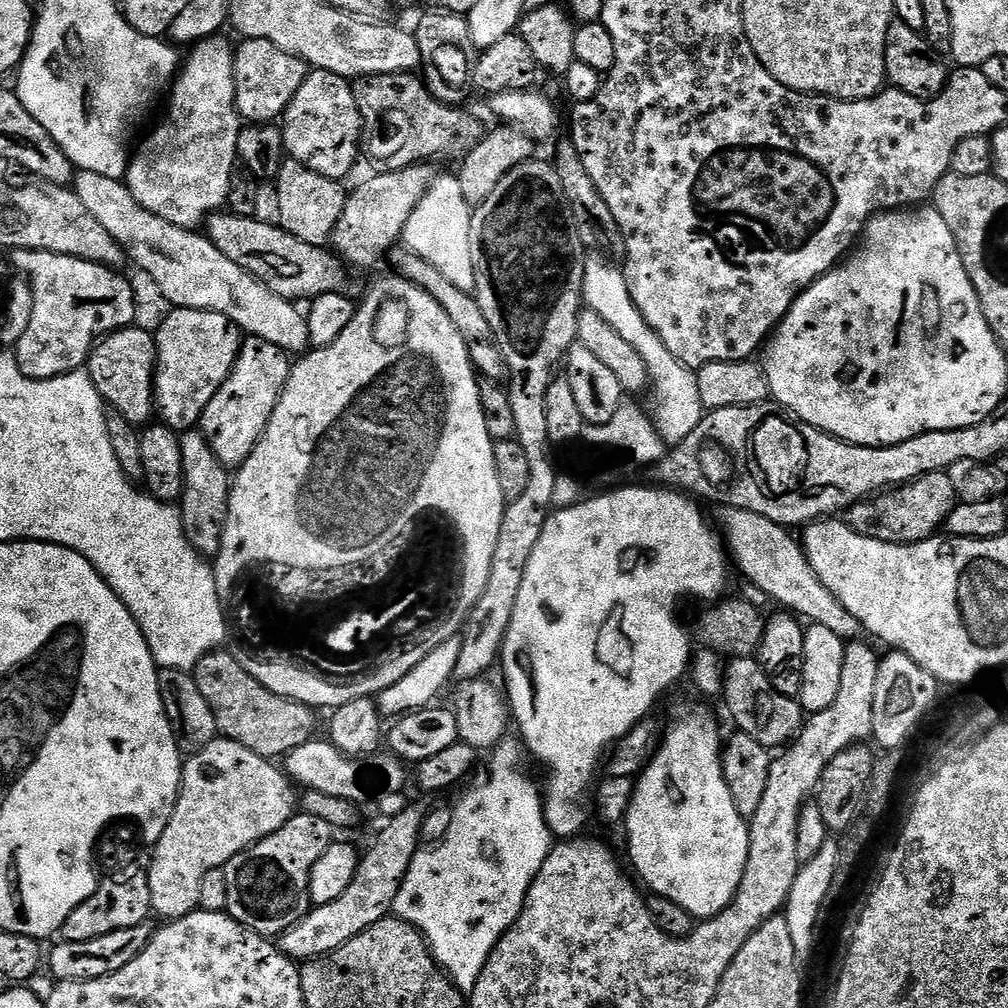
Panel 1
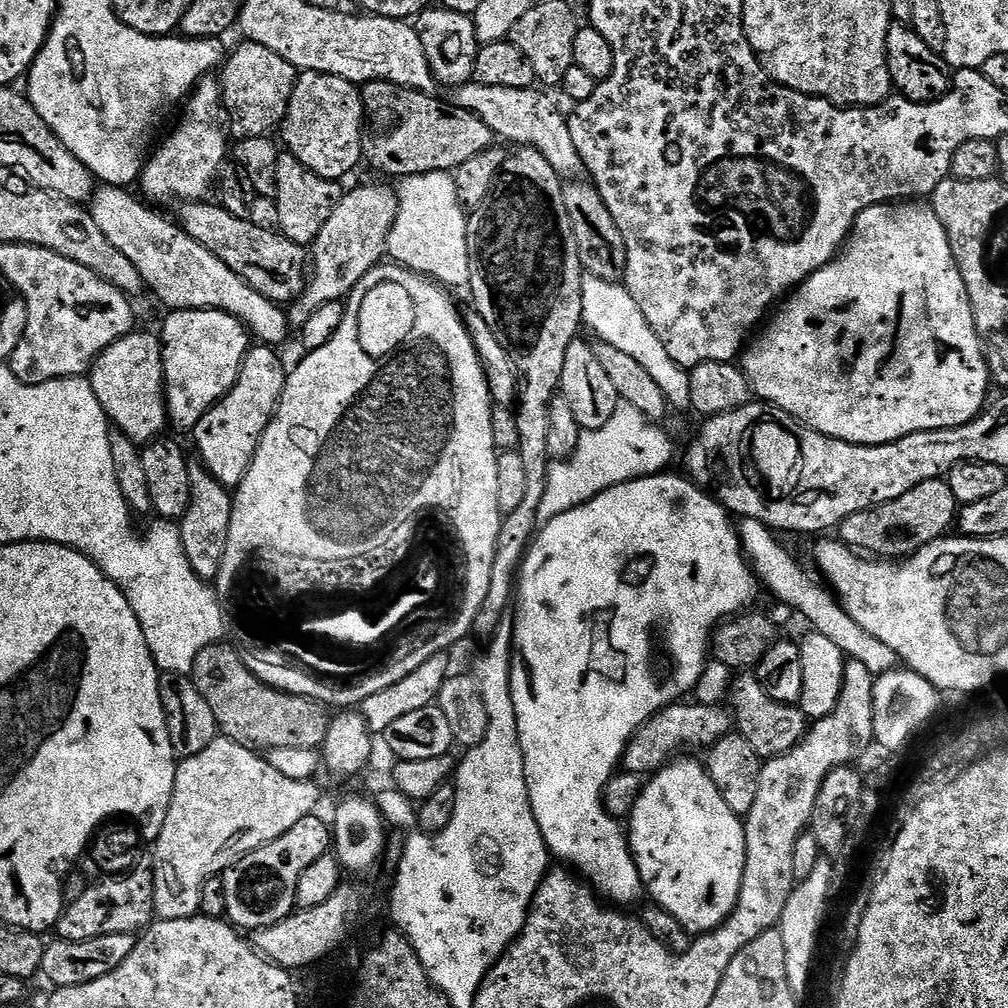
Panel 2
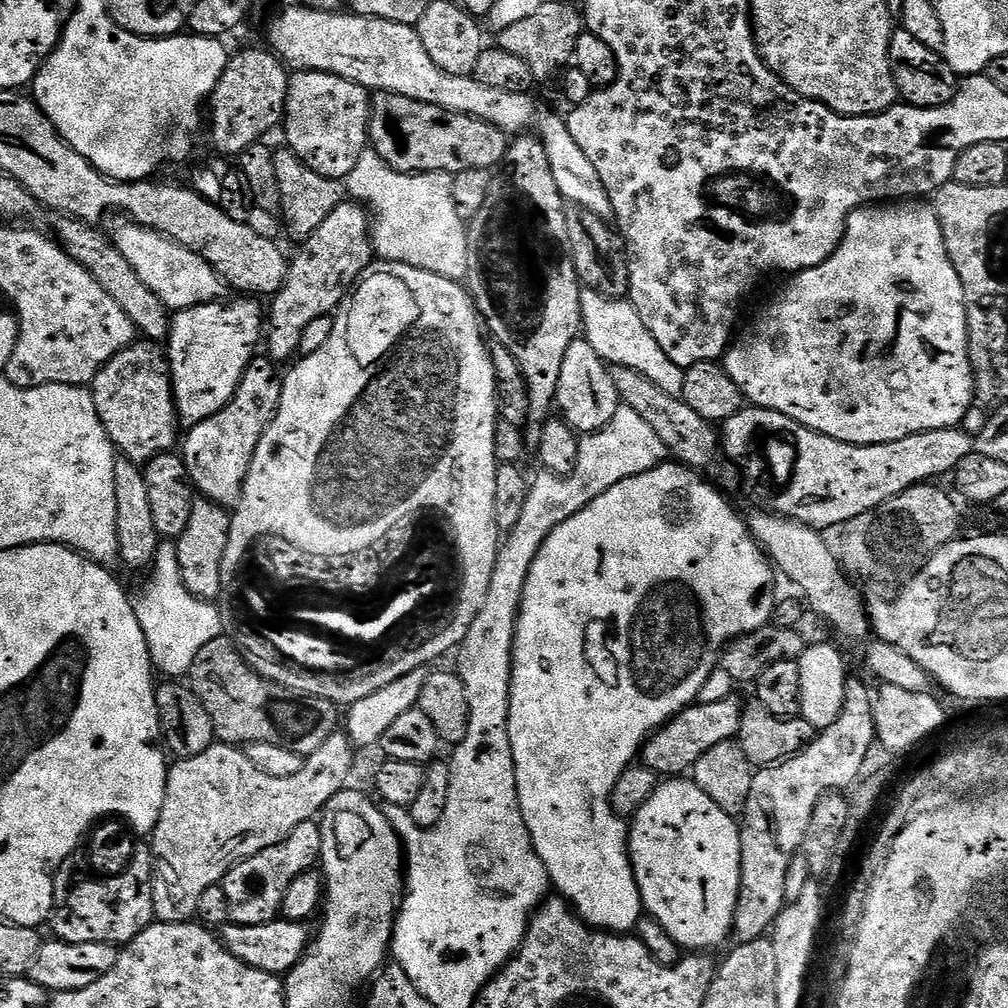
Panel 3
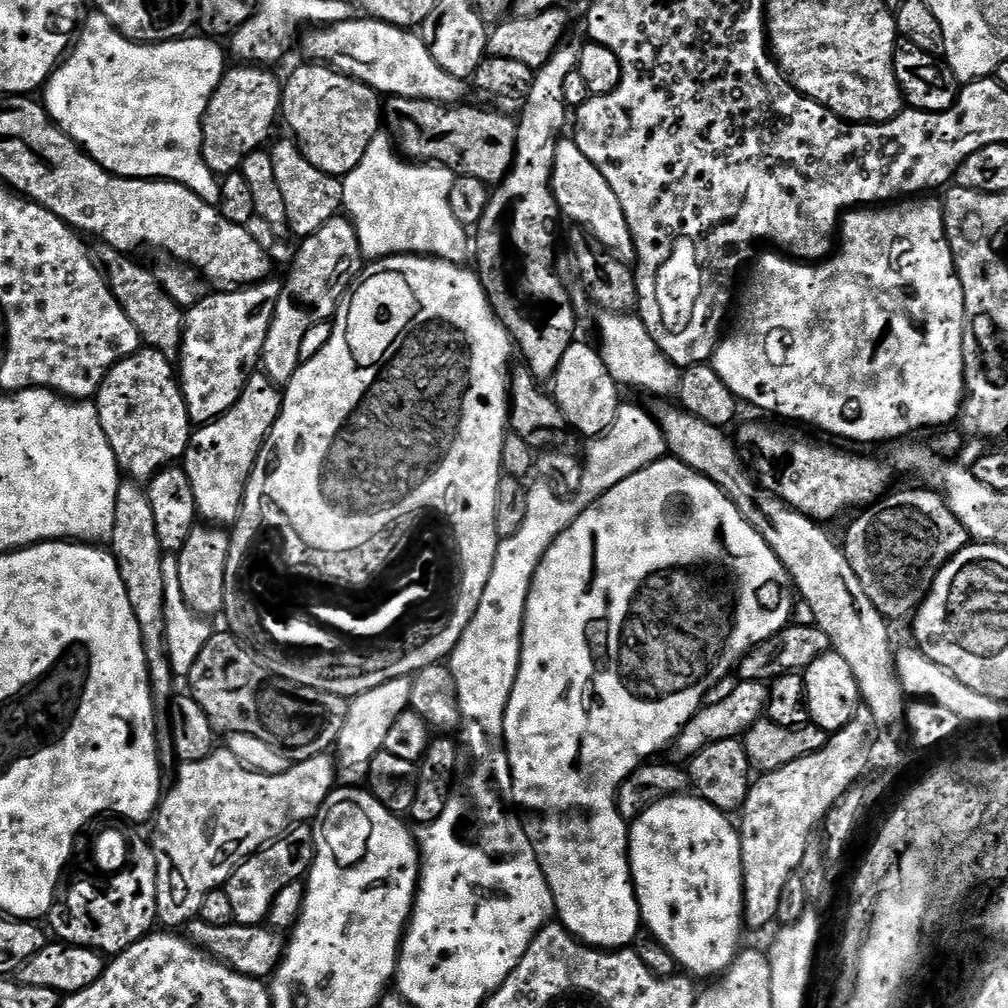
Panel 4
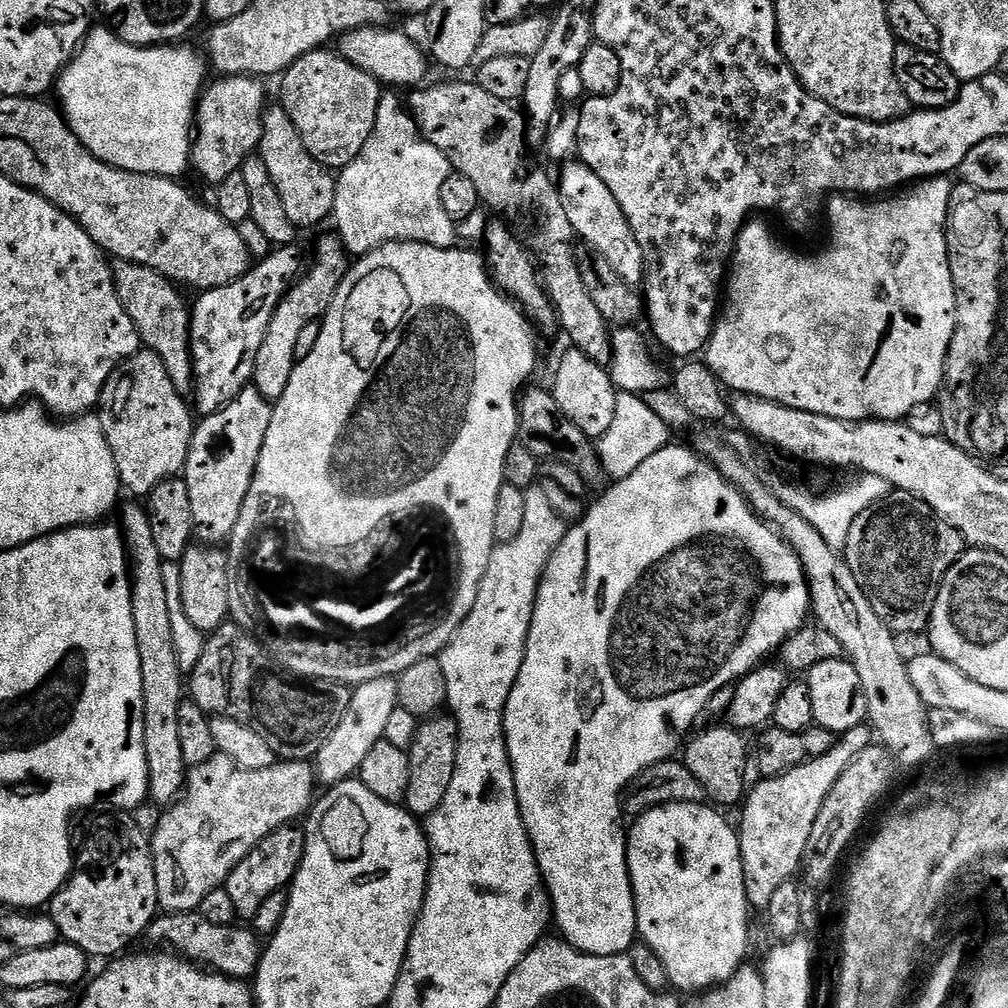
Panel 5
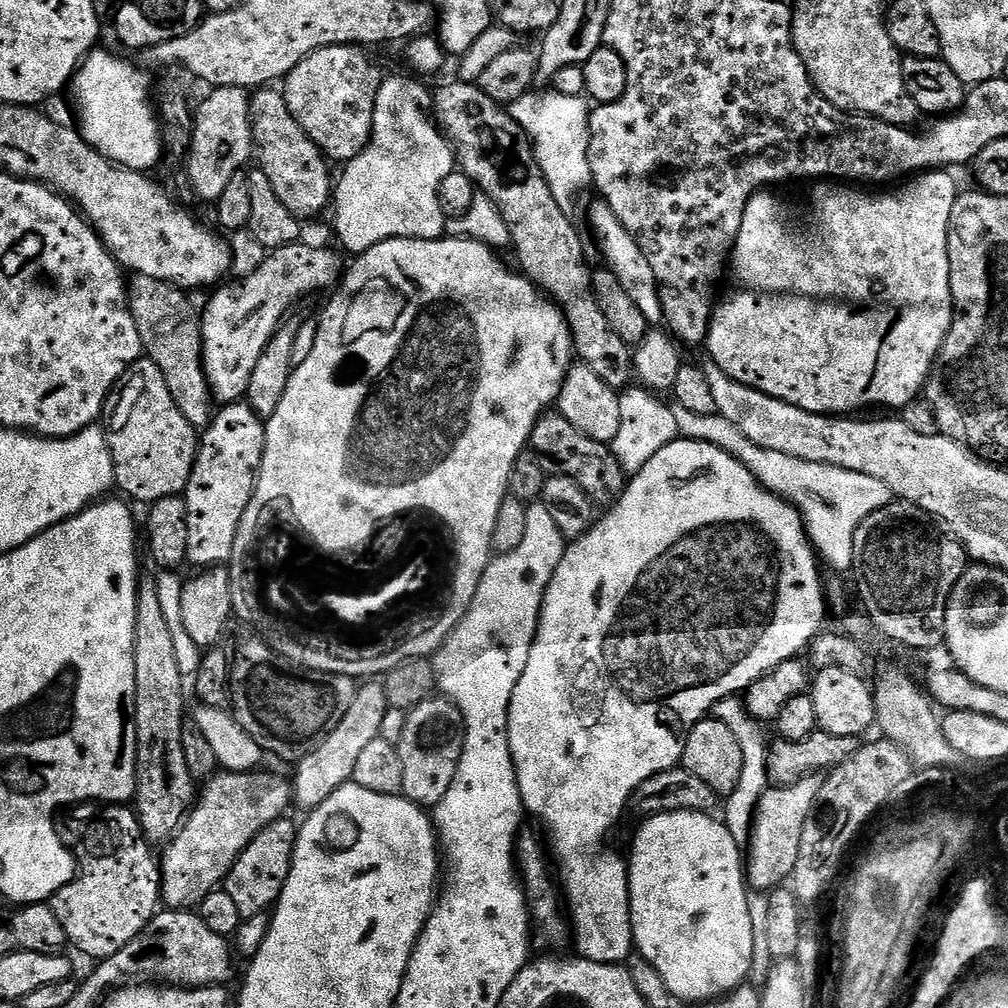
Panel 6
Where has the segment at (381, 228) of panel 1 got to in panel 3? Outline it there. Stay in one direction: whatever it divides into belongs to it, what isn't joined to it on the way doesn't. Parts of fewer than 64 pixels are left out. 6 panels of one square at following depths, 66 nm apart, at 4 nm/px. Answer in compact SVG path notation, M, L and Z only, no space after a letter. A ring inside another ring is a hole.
M361 203L340 204L314 234L303 237L301 244L304 245L297 250L296 257L291 257L284 287L270 300L272 317L266 320L266 352L277 362L291 361L299 353L302 330L306 330L314 318L332 316L353 285L369 271L374 260L369 213Z

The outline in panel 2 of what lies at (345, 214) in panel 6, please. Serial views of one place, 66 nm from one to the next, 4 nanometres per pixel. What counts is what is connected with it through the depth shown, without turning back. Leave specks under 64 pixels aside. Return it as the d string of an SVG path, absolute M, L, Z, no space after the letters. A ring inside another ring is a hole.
M427 172L425 175L403 177L399 184L398 190L396 189L396 218L388 235L387 255L397 265L409 268L412 272L419 272L421 276L435 280L445 289L467 289L470 282L468 216L458 198L455 177L449 172Z

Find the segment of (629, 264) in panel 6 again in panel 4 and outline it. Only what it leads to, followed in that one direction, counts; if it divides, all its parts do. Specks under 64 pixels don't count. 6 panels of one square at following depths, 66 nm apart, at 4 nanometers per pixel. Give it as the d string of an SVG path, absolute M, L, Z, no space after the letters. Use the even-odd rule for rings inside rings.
M561 139L556 146L556 157L552 163L552 191L556 193L556 201L561 213L573 221L596 241L597 245L608 249L623 263L631 263L636 256L636 247L630 234L630 226L626 226L626 214L622 214L622 205L614 190L610 190L610 182L602 178L598 166L578 150L575 139Z

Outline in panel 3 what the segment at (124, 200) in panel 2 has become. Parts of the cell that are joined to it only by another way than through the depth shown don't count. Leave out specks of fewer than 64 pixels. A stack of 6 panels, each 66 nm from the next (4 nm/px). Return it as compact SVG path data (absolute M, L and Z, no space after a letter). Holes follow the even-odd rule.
M135 222L124 223L128 224L120 224L110 232L112 244L120 251L122 258L134 266L134 274L138 274L138 278L142 278L142 282L146 282L154 294L158 294L169 310L215 304L225 299L226 285L206 258L153 228L144 228Z

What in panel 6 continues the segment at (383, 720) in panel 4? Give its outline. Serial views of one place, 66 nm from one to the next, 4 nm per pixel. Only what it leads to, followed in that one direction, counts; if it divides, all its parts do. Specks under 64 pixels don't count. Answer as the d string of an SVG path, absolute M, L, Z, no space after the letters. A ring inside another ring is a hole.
M364 682L357 687L354 702L350 702L350 710L346 710L346 718L338 722L334 731L329 732L319 745L313 748L309 756L295 765L296 777L291 777L292 794L295 803L301 804L304 810L318 807L334 790L349 783L354 774L354 766L370 742L380 739L382 718L388 713L388 699L384 693L384 685L380 682Z

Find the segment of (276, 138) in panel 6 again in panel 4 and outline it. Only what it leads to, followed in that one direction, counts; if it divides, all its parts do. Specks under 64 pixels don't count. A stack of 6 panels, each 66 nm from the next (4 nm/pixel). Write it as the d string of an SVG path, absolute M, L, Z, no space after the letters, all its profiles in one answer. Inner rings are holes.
M291 138L280 140L271 145L274 175L278 177L278 190L282 190L282 198L286 202L287 227L292 228L296 238L303 238L322 230L326 222L330 222L341 211L343 202L343 186L335 176L318 170L318 166L310 166L302 154L302 150Z

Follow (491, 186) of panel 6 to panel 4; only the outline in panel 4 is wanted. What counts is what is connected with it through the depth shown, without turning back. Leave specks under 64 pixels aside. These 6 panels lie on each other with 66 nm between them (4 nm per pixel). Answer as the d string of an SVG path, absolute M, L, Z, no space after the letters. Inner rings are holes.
M388 96L382 104L382 120L400 156L412 162L431 162L451 168L456 176L476 177L483 184L495 186L512 169L512 160L516 156L516 120L500 112L491 112L488 108L475 108L468 103L439 104L433 100Z

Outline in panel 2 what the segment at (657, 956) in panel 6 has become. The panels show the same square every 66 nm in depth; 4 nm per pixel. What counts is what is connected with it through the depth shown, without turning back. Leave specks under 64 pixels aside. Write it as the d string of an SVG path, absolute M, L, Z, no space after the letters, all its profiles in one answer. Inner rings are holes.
M677 758L673 760L671 764L667 764L661 772L656 773L655 776L645 783L644 789L640 792L640 797L630 817L632 829L629 827L626 835L632 849L632 859L635 860L638 866L638 874L642 878L644 891L650 897L651 903L665 908L690 934L703 934L715 930L730 915L738 902L738 894L742 886L744 863L746 862L746 838L744 837L743 819L736 816L734 810L730 810L730 806L726 806L726 798L722 798L722 794L718 794L718 786L714 786L714 782L709 778L707 767L701 761L699 764L696 760L684 759Z

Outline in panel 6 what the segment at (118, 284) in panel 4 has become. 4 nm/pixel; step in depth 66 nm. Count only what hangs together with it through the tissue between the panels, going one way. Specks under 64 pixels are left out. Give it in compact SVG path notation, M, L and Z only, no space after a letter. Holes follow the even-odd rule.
M133 275L127 285L128 305L142 338L143 355L162 370L162 378L166 378L166 387L174 398L174 406L182 410L182 418L194 429L207 428L214 415L214 401L204 373L201 313L188 301L189 293L185 289L158 278Z

